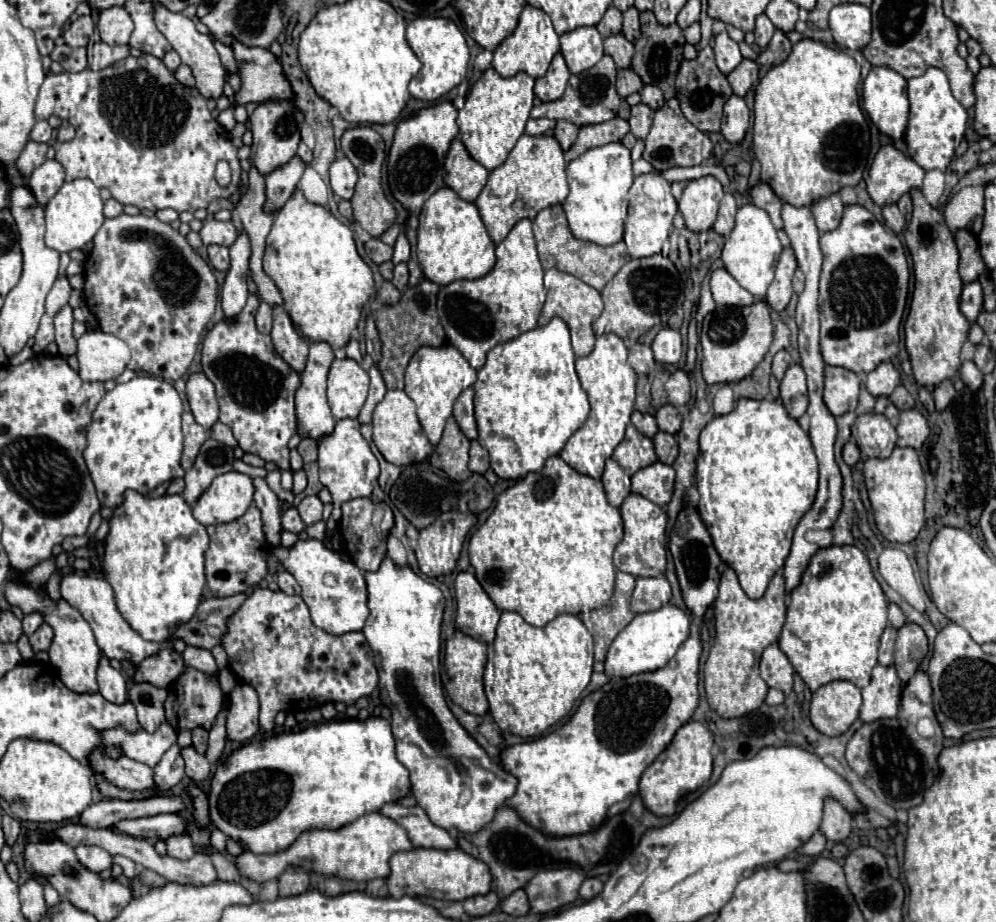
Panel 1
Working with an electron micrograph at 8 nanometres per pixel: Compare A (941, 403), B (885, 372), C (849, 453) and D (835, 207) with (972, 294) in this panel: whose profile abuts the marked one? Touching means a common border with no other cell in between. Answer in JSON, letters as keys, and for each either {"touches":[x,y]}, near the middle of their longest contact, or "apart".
{"A":"apart","B":"apart","C":"apart","D":"apart"}

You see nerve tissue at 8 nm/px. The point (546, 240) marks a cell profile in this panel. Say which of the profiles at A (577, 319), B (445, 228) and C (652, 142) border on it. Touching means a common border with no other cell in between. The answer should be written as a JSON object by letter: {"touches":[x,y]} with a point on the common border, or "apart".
{"A":{"touches":[575,276]},"B":"apart","C":"apart"}

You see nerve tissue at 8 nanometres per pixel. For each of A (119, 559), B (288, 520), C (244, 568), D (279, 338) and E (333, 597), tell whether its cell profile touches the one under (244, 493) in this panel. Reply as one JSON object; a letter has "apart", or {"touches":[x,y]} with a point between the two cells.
{"A":{"touches":[196,518]},"B":"apart","C":{"touches":[230,521]},"D":"apart","E":"apart"}

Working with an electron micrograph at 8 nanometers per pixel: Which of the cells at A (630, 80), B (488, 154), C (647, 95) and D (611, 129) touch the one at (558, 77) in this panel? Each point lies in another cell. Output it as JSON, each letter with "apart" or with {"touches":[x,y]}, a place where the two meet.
{"A":"apart","B":{"touches":[533,88]},"C":"apart","D":"apart"}

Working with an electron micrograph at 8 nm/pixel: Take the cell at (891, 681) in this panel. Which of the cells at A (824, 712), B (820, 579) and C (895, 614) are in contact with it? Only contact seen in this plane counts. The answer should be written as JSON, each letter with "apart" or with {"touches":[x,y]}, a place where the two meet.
{"A":{"touches":[860,704]},"B":{"touches":[869,677]},"C":"apart"}

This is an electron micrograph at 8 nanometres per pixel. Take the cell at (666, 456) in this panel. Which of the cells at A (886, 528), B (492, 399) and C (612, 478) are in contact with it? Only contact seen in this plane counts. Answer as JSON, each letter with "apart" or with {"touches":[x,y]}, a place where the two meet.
{"A":"apart","B":"apart","C":"apart"}

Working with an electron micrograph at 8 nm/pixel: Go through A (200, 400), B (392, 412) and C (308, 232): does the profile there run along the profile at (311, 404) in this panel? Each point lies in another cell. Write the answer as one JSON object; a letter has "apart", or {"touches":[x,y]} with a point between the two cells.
{"A":"apart","B":"apart","C":{"touches":[326,343]}}

